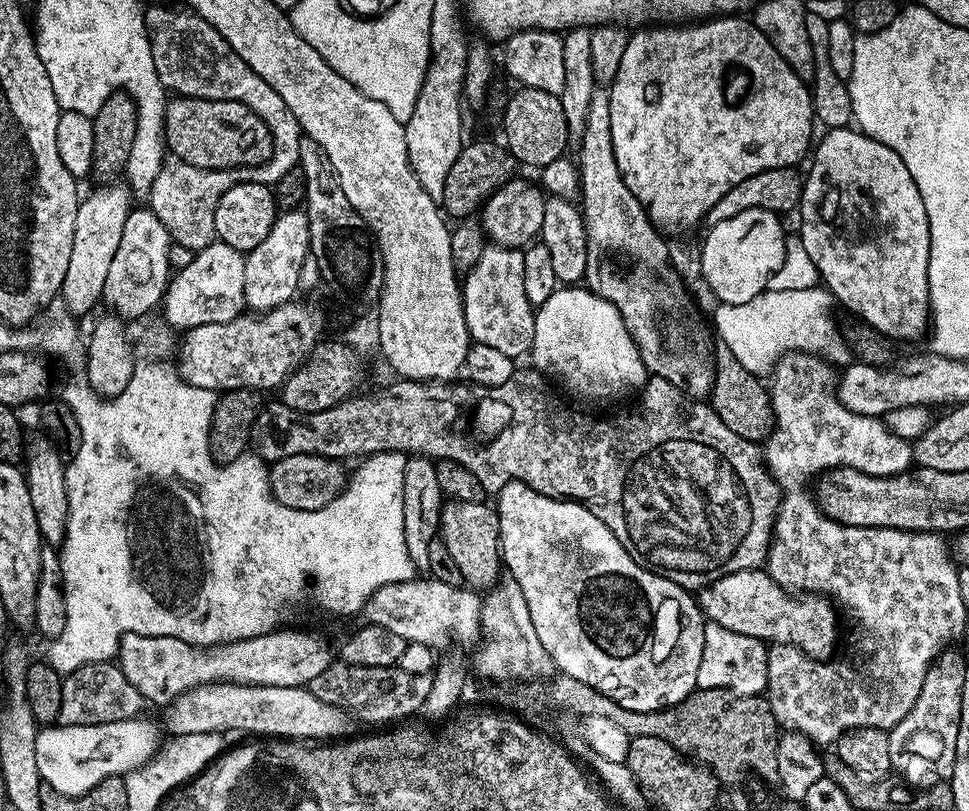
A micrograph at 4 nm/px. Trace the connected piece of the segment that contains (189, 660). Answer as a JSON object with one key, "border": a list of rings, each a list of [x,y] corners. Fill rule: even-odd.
{"border":[[[283,628],[252,639],[213,644],[210,651],[200,649],[184,639],[124,633],[120,637],[116,655],[116,663],[145,701],[161,706],[172,704],[192,688],[217,682],[305,687],[315,676],[322,674],[333,660],[334,650],[331,650],[324,637],[314,632]]]}

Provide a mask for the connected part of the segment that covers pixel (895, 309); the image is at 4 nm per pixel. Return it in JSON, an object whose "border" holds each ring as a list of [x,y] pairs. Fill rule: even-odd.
{"border":[[[855,127],[829,128],[823,134],[820,145],[818,140],[810,156],[812,169],[804,176],[798,237],[817,267],[823,287],[832,293],[839,307],[841,304],[846,311],[853,312],[860,322],[889,341],[916,340],[930,328],[930,222],[925,217],[922,198],[917,196],[914,182],[909,178],[906,162],[890,146],[882,146],[882,142]]]}

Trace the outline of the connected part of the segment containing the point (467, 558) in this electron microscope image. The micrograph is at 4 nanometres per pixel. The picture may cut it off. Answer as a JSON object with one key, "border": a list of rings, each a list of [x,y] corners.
{"border":[[[448,500],[441,510],[439,540],[446,542],[458,570],[462,570],[464,584],[476,590],[487,590],[496,584],[502,572],[500,551],[500,516],[487,503]]]}

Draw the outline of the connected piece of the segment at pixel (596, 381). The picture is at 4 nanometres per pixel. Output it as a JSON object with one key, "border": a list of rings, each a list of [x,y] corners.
{"border":[[[560,286],[539,304],[535,313],[531,363],[545,377],[560,380],[566,391],[604,404],[623,396],[635,397],[647,382],[650,373],[642,362],[642,354],[630,330],[626,330],[622,314],[606,298],[584,286]]]}

